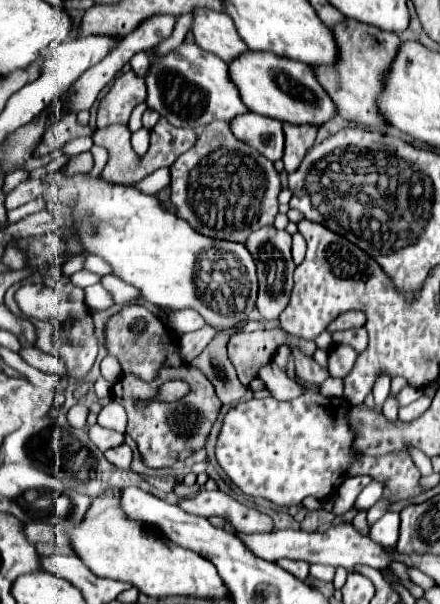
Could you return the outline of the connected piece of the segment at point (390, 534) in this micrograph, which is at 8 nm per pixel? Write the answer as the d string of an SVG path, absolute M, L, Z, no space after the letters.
M385 512L373 526L371 526L371 540L381 546L395 546L399 538L399 514Z

